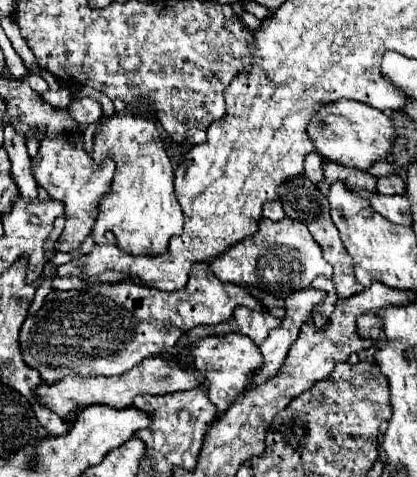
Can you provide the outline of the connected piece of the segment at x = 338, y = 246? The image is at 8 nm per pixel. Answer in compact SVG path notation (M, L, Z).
M296 176L296 178L290 178L288 182L284 182L284 186L280 186L278 190L280 194L280 202L282 202L282 208L286 212L286 216L290 218L298 218L302 220L310 234L314 236L314 240L322 246L322 252L324 252L324 258L328 260L328 264L334 268L334 288L336 288L336 294L340 300L344 298L350 298L358 292L364 290L364 286L354 278L354 268L352 268L352 258L350 254L344 250L344 244L342 240L338 238L338 230L336 226L332 226L332 218L330 218L330 206L328 206L328 198L306 178L306 176Z

